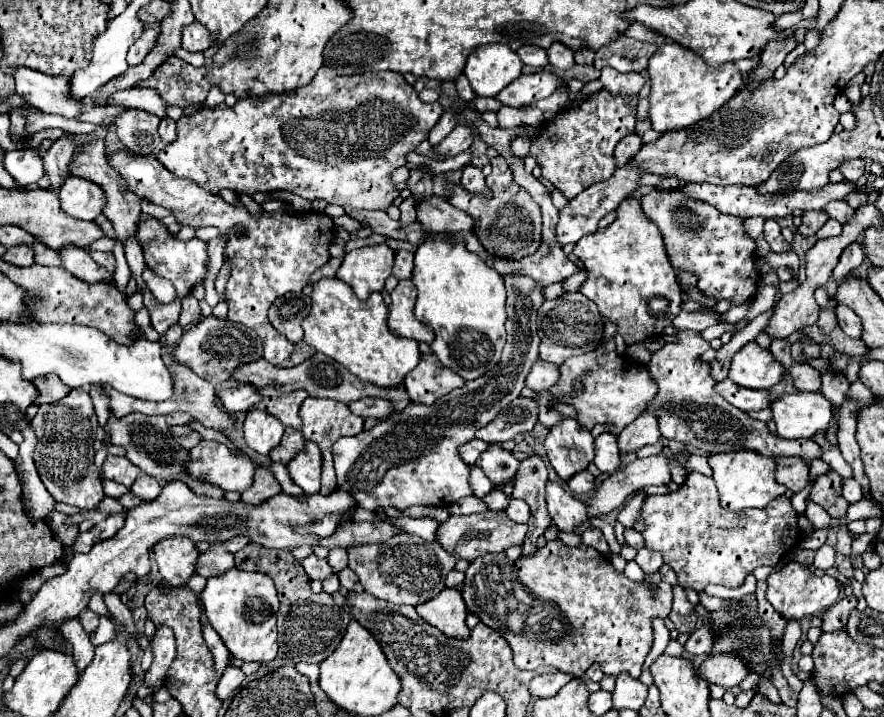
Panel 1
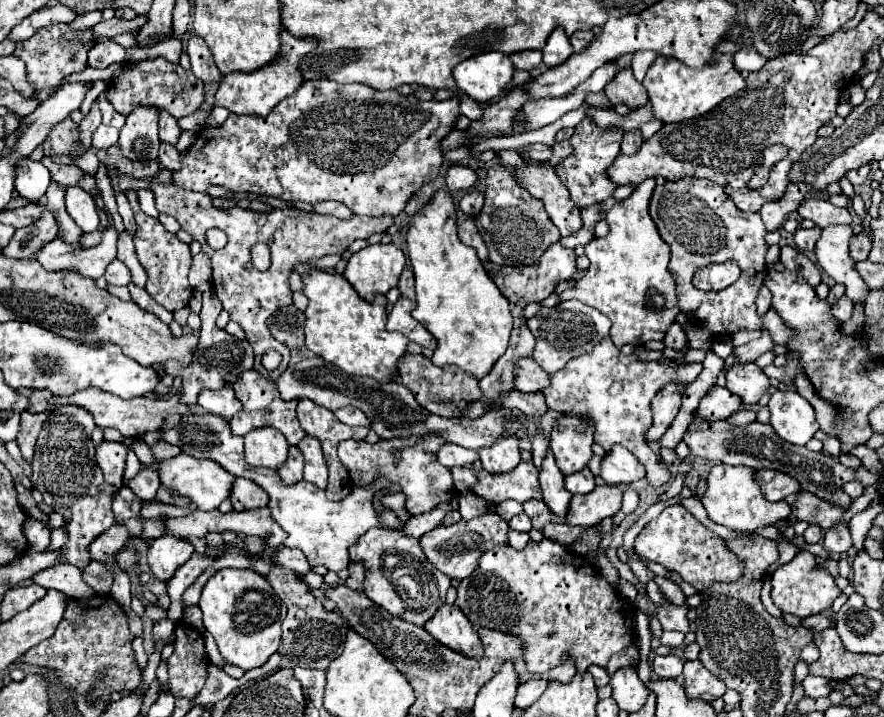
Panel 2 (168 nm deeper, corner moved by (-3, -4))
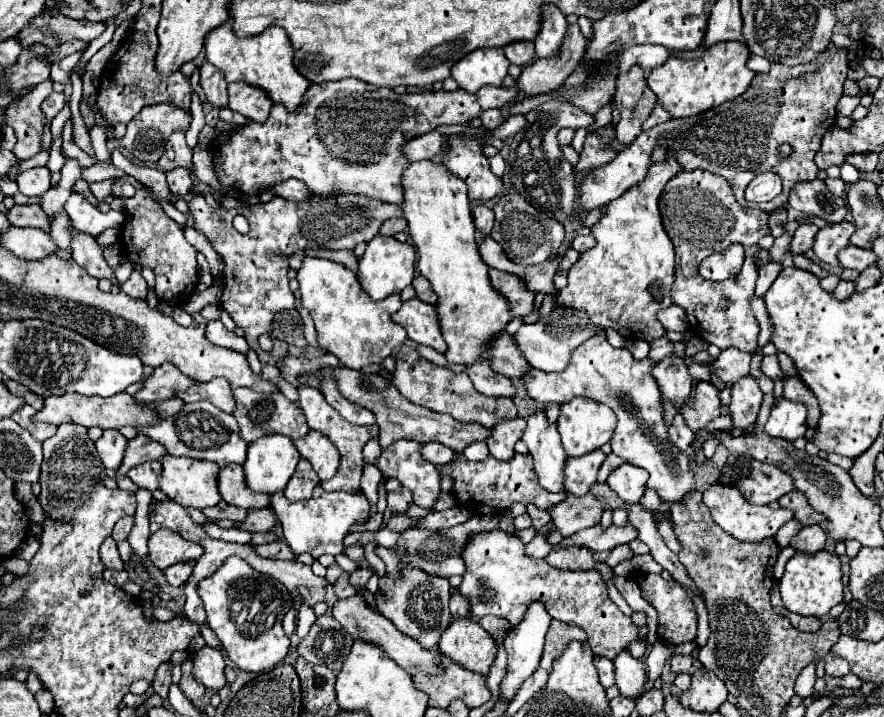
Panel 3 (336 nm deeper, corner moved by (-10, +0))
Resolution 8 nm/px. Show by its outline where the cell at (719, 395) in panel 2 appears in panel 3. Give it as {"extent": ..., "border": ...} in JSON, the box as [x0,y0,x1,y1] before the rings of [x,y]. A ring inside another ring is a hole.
{"extent":[677,381,721,433],"border":[[[701,381],[697,385],[697,401],[693,407],[677,407],[677,411],[683,413],[687,427],[697,433],[701,431],[707,423],[711,423],[713,419],[717,419],[721,415],[721,399],[719,399],[719,389],[709,383],[709,381]]]}

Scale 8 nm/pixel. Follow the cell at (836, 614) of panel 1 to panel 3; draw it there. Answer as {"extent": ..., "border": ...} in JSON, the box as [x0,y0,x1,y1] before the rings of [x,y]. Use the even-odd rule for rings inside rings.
{"extent":[775,609,821,631],"border":[[[775,609],[777,613],[785,615],[795,629],[799,631],[817,631],[821,627],[821,619],[817,617],[803,617],[803,615],[797,615],[797,613],[789,613],[789,611],[781,611],[781,609]]]}

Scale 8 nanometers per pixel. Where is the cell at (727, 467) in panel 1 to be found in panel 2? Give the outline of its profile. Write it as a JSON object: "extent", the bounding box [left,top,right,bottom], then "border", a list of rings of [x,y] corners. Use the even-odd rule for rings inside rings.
{"extent":[702,465,790,531],"border":[[[714,465],[706,477],[708,487],[702,497],[702,505],[708,511],[708,517],[724,525],[732,531],[756,531],[764,527],[774,527],[778,521],[790,517],[790,505],[782,503],[766,503],[762,493],[758,491],[758,483],[754,483],[754,469],[750,467],[730,467],[730,465]]]}

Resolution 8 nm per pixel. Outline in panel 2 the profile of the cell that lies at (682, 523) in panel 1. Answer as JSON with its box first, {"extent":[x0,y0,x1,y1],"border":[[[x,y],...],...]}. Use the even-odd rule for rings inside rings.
{"extent":[634,505,742,591],"border":[[[682,505],[666,507],[658,519],[650,521],[640,531],[634,547],[642,557],[680,573],[680,577],[696,591],[702,591],[702,587],[708,587],[714,581],[734,581],[738,575],[742,575],[742,565],[738,559],[734,559],[734,555],[730,555],[730,551],[726,551],[722,539],[714,537],[714,533],[698,523]]]}

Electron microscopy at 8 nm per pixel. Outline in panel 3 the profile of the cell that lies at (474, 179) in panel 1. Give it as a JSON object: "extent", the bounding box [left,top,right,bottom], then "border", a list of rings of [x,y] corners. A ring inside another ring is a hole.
{"extent":[473,205,493,235],"border":[[[475,205],[473,207],[473,219],[475,219],[475,227],[483,235],[489,235],[491,233],[491,227],[493,227],[493,211],[487,205]]]}

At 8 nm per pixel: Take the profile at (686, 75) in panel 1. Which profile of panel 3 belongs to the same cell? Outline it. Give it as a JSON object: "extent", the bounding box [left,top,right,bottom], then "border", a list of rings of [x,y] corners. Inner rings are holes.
{"extent":[647,41,755,117],"border":[[[739,41],[717,43],[699,59],[683,61],[679,57],[669,57],[661,67],[651,71],[647,85],[655,91],[659,103],[671,113],[671,117],[691,117],[745,93],[755,77],[755,73],[745,65],[747,57],[749,49]]]}

